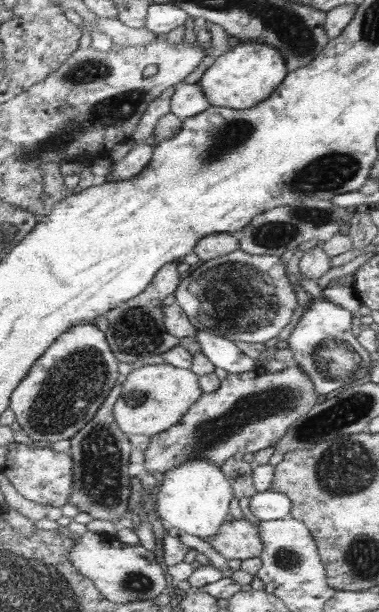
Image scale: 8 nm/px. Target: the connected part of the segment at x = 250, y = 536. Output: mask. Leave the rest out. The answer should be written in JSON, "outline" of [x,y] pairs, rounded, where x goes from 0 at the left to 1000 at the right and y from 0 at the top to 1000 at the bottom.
{"outline":[[[654,848],[596,851],[580,869],[551,879],[562,895],[607,915],[681,912],[699,897],[699,886],[686,873],[689,855],[670,856]]]}

